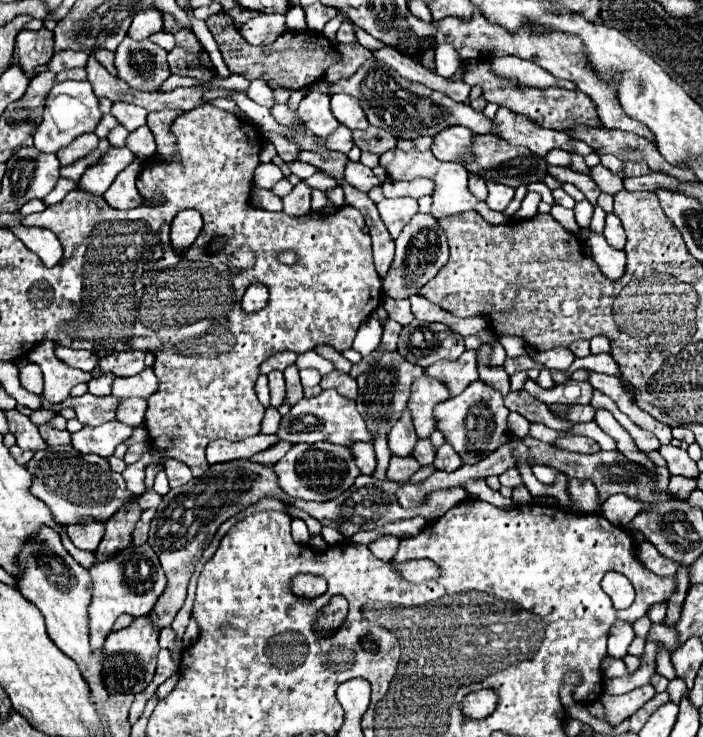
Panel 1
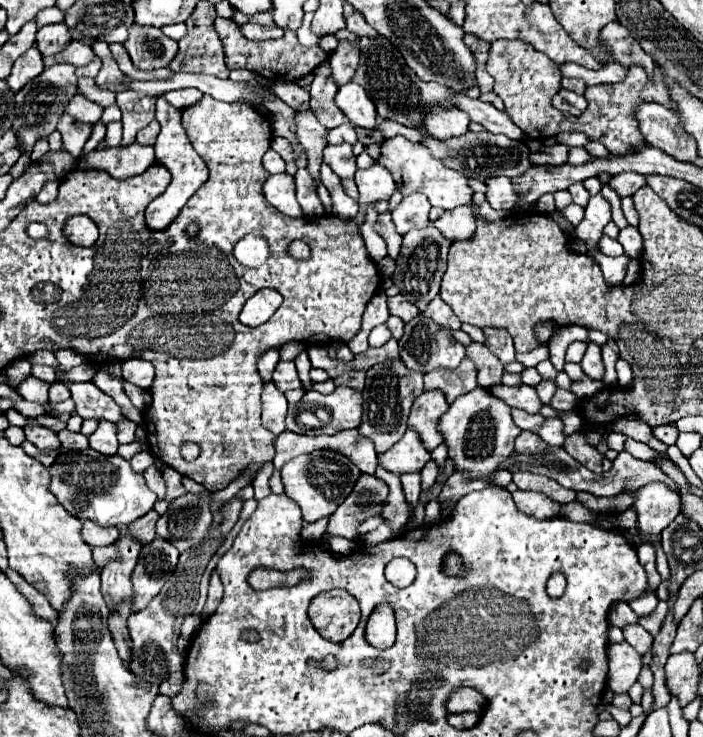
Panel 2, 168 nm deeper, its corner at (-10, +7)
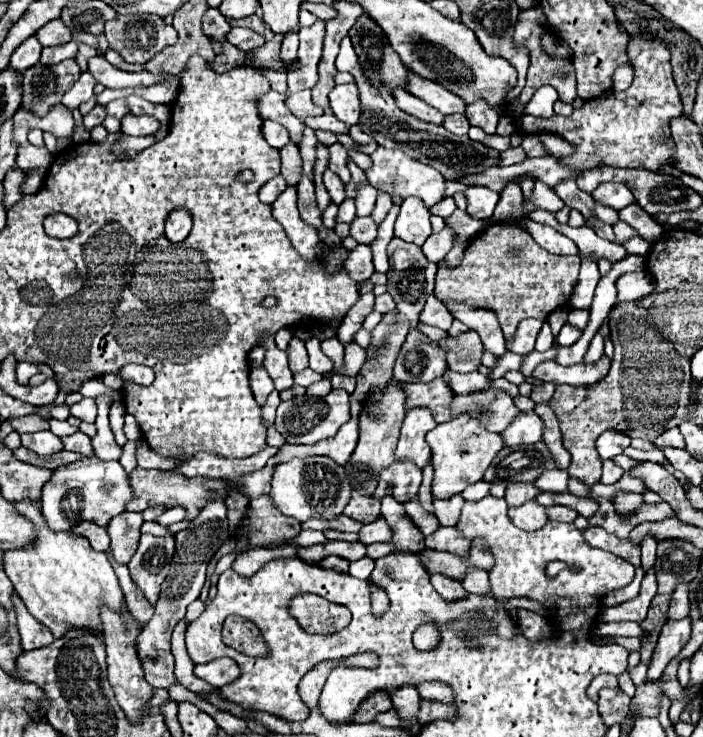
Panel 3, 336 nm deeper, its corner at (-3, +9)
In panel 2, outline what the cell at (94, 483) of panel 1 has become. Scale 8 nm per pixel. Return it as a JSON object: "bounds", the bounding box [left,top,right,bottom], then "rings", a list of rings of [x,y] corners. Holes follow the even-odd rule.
{"bounds":[49,449,157,527],"rings":[[[93,449],[63,451],[55,459],[55,465],[49,467],[49,475],[49,491],[69,513],[79,519],[91,519],[103,527],[131,525],[131,521],[153,509],[157,501],[155,493],[145,485],[143,475],[135,473],[129,461],[119,455],[103,455]]]}

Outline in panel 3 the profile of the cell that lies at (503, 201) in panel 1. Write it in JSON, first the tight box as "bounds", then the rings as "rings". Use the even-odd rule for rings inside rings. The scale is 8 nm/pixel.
{"bounds":[466,187,500,219],"rings":[[[468,187],[466,195],[466,213],[476,219],[490,219],[500,195],[488,187]]]}

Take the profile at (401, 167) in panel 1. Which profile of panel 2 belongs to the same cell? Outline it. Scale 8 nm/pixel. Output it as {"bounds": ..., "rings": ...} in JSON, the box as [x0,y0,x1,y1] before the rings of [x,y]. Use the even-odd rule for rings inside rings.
{"bounds":[379,137,473,209],"rings":[[[393,137],[387,139],[381,145],[381,157],[379,157],[379,165],[387,167],[397,183],[397,189],[407,195],[407,193],[423,193],[427,195],[429,203],[433,207],[439,209],[455,209],[455,207],[463,207],[463,205],[471,205],[473,199],[473,189],[467,183],[467,177],[463,177],[463,173],[459,173],[457,169],[451,169],[447,165],[443,165],[443,161],[439,161],[437,157],[431,157],[431,151],[421,145],[421,143],[411,143],[405,137]]]}

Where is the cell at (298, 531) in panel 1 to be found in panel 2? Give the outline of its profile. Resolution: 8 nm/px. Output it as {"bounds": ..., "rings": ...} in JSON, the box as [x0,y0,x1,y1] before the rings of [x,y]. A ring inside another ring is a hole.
{"bounds":[281,449,361,523],"rings":[[[317,449],[313,453],[299,455],[287,461],[281,469],[281,477],[285,483],[285,495],[291,497],[301,507],[303,521],[307,523],[315,523],[323,517],[329,517],[337,509],[337,505],[343,503],[343,499],[351,493],[359,475],[361,475],[359,467],[349,457],[333,449]]]}

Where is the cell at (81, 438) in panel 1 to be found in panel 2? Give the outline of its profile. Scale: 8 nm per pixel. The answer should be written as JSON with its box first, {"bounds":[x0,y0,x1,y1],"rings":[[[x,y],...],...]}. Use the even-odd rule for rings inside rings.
{"bounds":[89,421,119,455],"rings":[[[101,421],[93,435],[89,435],[91,449],[103,455],[115,455],[119,441],[117,441],[117,425],[111,421]]]}

